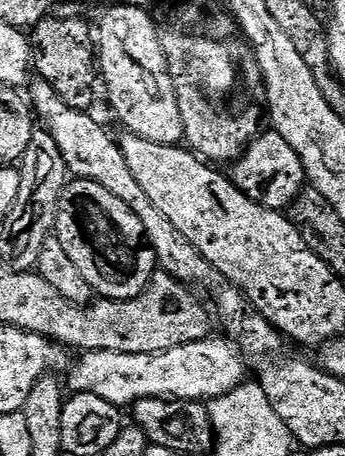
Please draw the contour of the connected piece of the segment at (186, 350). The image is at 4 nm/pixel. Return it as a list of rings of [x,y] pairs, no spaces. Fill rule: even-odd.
[[[222,337],[214,338],[180,345],[164,353],[85,352],[81,360],[71,366],[66,385],[73,394],[92,393],[119,409],[129,408],[142,399],[218,399],[242,386],[248,368],[235,344]]]

